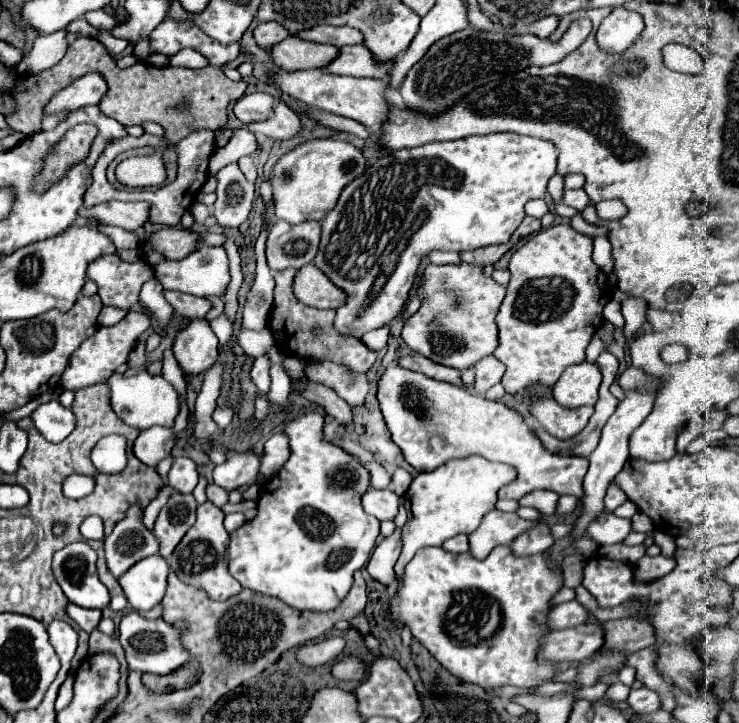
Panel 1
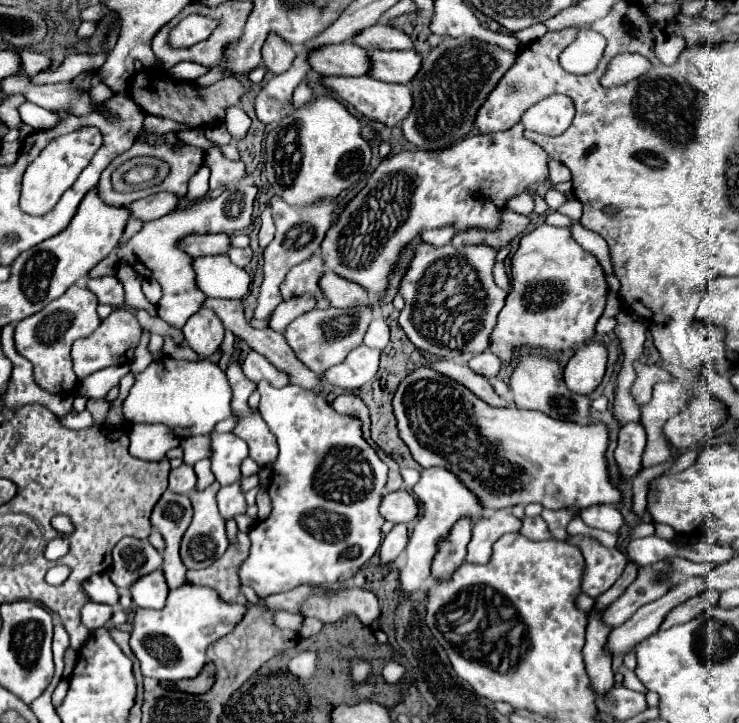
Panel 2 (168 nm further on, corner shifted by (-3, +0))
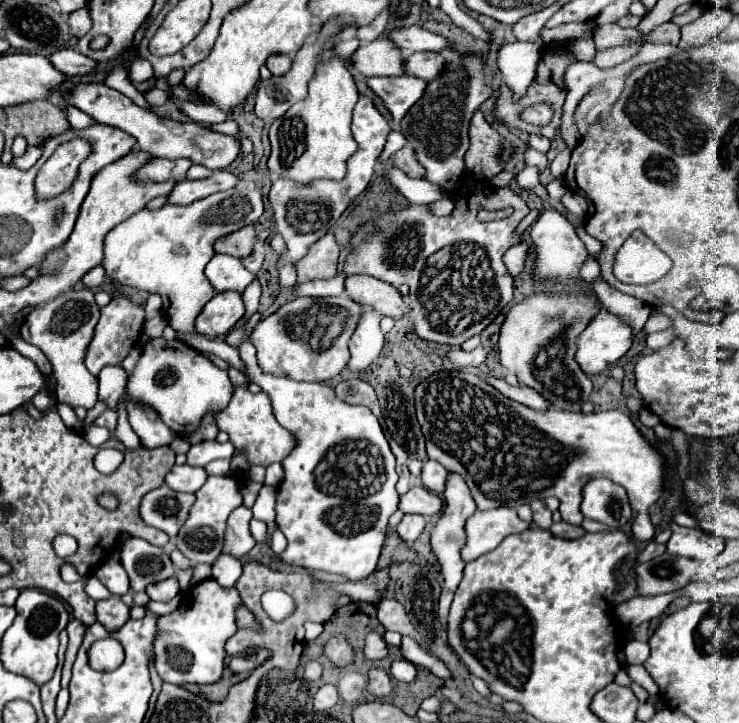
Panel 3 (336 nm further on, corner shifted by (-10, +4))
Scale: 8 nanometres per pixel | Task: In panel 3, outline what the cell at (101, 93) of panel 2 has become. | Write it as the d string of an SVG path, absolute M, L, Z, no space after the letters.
M137 58L137 60L131 64L131 80L133 80L133 82L145 82L145 80L149 80L149 78L153 78L153 68L151 68L151 64L149 64L147 60L143 60L143 58Z

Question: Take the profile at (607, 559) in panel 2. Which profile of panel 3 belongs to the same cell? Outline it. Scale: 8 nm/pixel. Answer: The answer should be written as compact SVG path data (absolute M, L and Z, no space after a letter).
M567 522L553 524L549 530L551 530L555 536L559 536L559 538L579 538L579 536L585 534L581 526L571 526L571 524L567 524Z

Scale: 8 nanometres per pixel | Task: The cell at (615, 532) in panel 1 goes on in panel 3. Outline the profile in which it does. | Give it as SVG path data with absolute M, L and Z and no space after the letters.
M595 478L589 480L581 492L581 512L585 518L591 518L611 528L623 528L627 522L631 522L633 510L627 492L619 484L607 478Z

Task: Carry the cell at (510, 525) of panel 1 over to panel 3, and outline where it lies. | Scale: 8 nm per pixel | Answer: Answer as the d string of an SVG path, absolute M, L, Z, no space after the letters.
M493 508L485 512L477 510L465 522L467 542L461 550L461 558L465 562L471 562L481 554L495 550L503 542L503 538L511 534L519 534L527 528L529 524L517 516L515 508Z

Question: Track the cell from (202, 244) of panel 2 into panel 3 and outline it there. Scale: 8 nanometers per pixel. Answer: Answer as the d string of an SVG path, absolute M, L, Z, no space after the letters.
M251 224L251 226L245 226L231 236L219 238L215 242L215 250L219 254L231 254L231 256L237 256L237 258L245 258L253 252L255 240L257 240L257 230L255 230L255 224Z

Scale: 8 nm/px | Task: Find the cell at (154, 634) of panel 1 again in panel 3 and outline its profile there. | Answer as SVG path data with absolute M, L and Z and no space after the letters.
M203 580L195 586L195 596L185 596L181 606L167 614L159 616L161 634L155 640L155 668L165 682L183 686L183 684L215 684L225 668L225 642L237 632L235 626L235 608L241 604L239 592L235 588L221 588L215 580Z

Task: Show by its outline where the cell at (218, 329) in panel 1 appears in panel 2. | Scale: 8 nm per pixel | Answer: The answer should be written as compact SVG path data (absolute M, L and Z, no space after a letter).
M210 432L210 448L212 448L212 472L220 484L236 482L240 474L240 462L248 456L248 446L244 440L236 438L232 432L218 434Z

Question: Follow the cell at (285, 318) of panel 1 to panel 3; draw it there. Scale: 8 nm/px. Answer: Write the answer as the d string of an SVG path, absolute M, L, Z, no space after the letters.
M331 232L319 238L315 244L309 246L309 252L295 264L297 268L297 284L315 280L315 278L329 278L337 274L337 260L339 260L339 246Z

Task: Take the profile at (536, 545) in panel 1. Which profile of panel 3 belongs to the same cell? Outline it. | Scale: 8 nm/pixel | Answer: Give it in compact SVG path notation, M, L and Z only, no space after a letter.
M533 500L531 504L531 510L533 510L533 522L539 526L539 528L549 528L553 522L551 522L551 512L549 512L549 508L545 506L545 502L543 500Z

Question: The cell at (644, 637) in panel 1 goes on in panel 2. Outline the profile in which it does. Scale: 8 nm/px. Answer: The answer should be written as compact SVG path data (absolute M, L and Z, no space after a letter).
M704 592L704 594L696 596L696 598L686 600L686 602L680 604L680 606L672 608L672 610L666 614L660 630L668 630L668 628L672 628L672 626L676 626L676 624L684 624L684 622L700 616L702 612L706 612L710 606L714 606L714 604L718 602L718 596L720 596L718 592Z

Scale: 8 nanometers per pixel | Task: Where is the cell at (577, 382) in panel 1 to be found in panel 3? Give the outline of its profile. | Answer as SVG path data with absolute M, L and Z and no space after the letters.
M599 312L577 340L575 360L587 376L599 374L627 354L633 344L633 328L617 314Z

